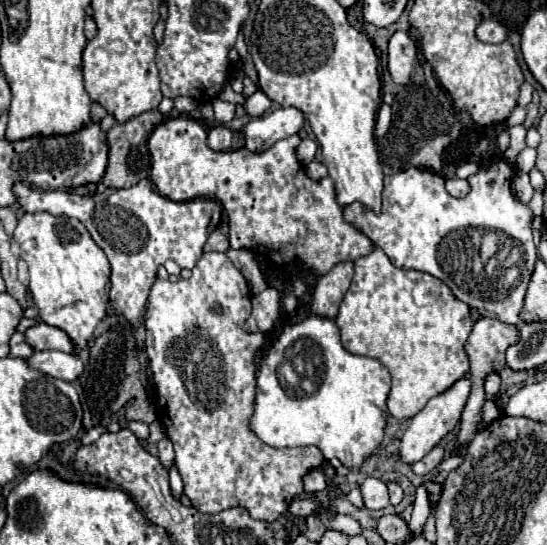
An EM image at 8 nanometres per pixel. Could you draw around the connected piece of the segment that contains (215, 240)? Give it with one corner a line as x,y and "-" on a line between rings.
222,222
210,236
208,242
204,244
204,252
226,252
228,250
228,224

